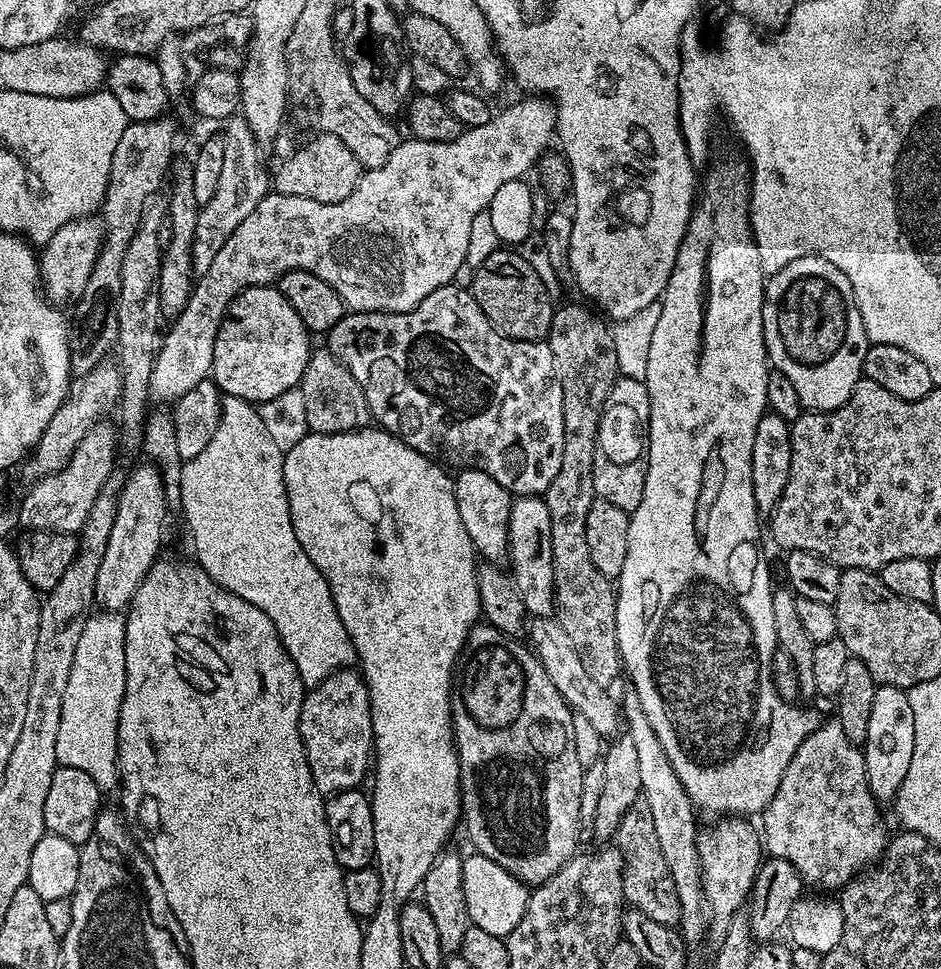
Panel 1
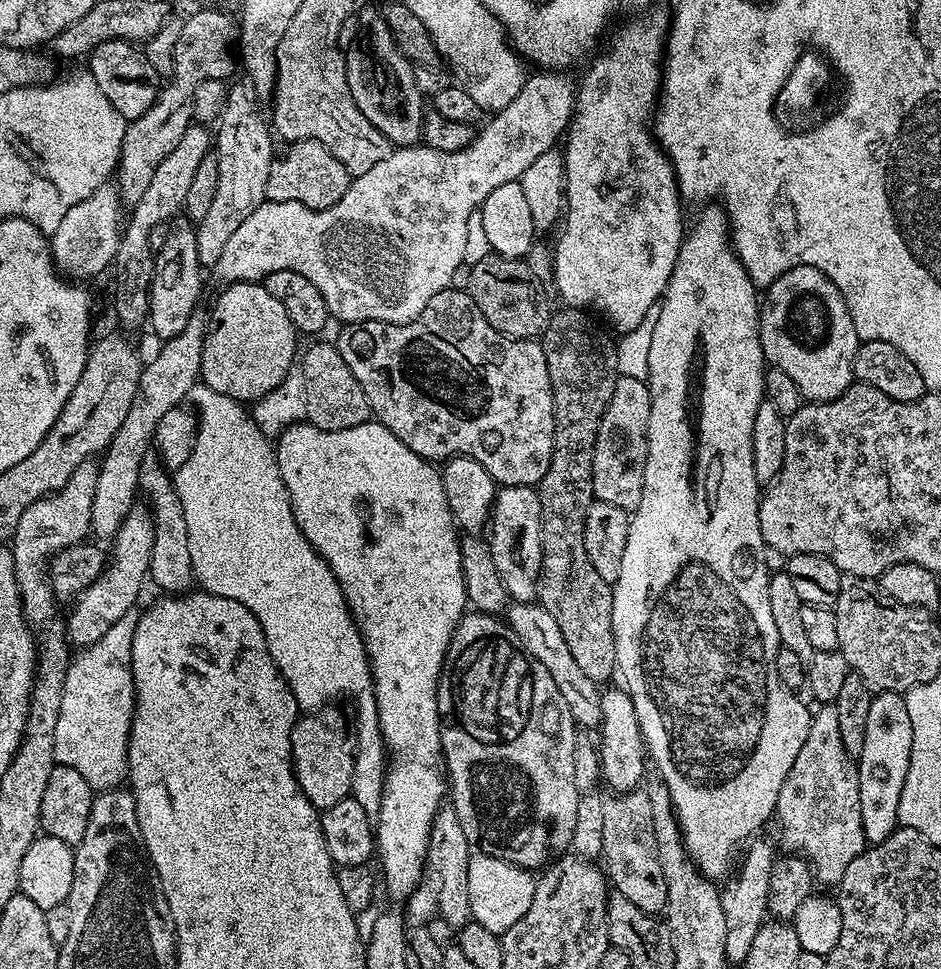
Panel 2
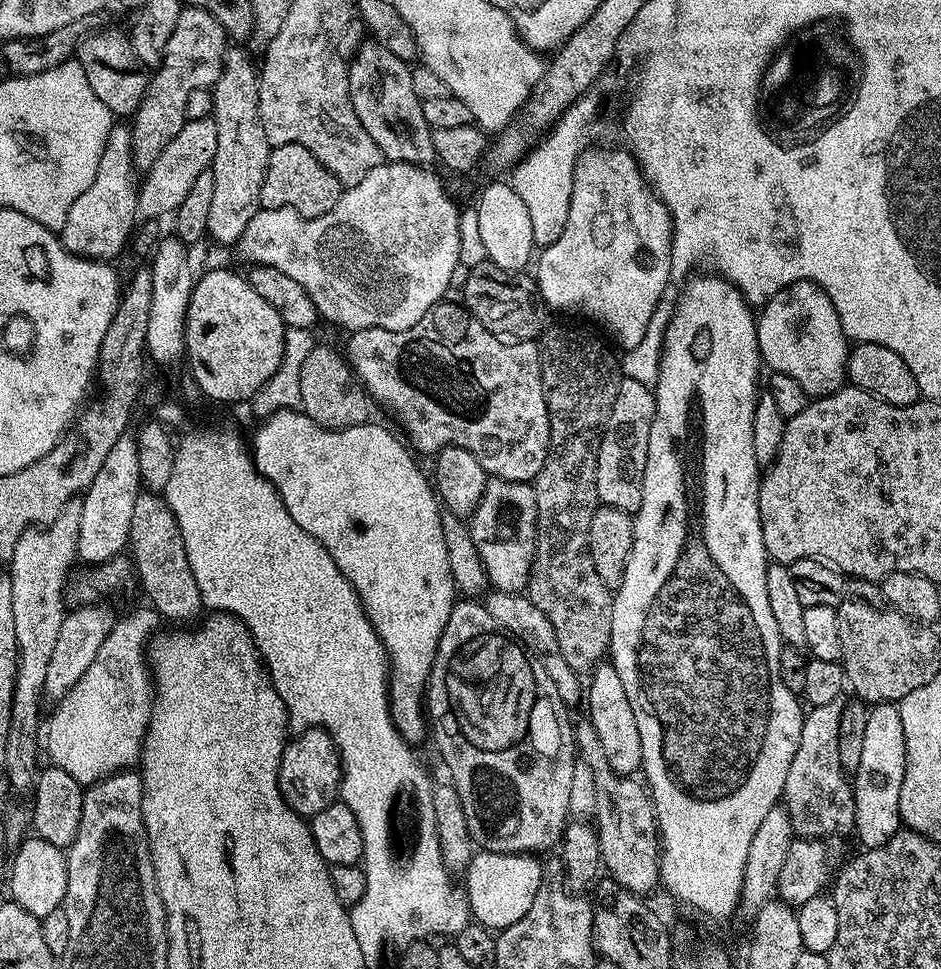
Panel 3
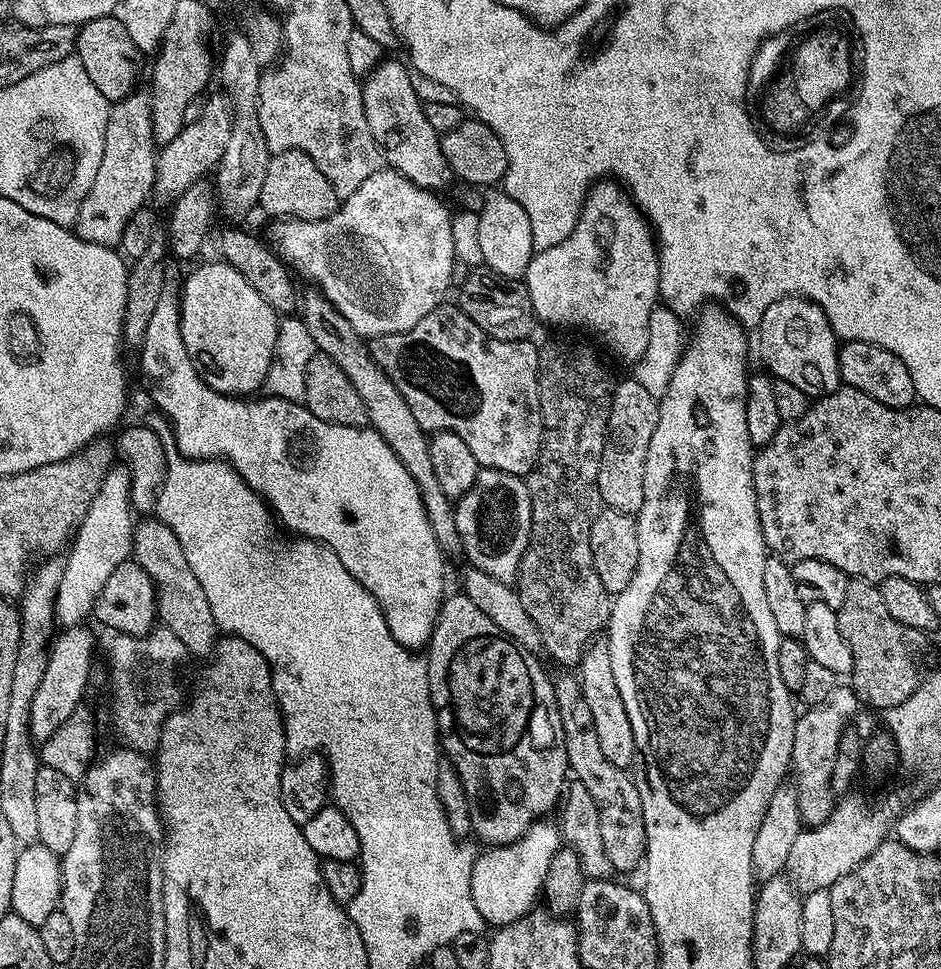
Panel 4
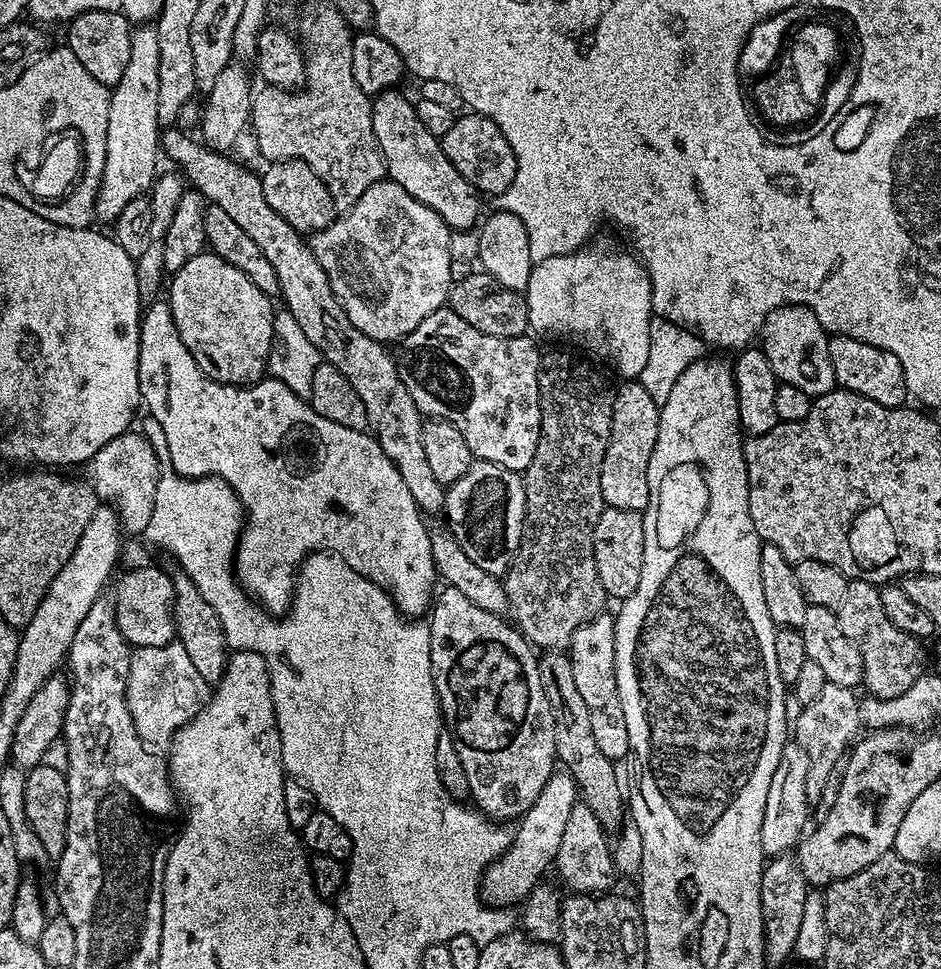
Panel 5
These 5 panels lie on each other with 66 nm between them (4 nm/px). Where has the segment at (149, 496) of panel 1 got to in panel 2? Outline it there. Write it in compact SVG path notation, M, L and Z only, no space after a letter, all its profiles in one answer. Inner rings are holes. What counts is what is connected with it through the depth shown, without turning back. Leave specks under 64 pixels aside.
M133 506L126 514L122 526L118 526L116 535L111 537L112 556L105 563L103 572L92 585L81 592L71 605L72 614L66 623L66 635L69 645L83 650L90 647L106 630L117 627L120 620L136 604L140 591L144 588L144 580L149 579L150 554L154 548L154 522L152 513L147 507Z

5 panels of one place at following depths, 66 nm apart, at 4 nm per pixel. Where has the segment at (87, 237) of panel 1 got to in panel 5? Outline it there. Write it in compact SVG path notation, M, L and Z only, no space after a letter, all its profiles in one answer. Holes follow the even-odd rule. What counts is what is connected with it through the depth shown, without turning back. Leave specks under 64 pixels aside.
M140 26L133 31L130 62L111 89L110 114L106 126L106 166L102 168L94 216L97 221L114 222L132 199L151 193L158 175L156 159L162 156L162 125L158 118L158 34L155 27Z

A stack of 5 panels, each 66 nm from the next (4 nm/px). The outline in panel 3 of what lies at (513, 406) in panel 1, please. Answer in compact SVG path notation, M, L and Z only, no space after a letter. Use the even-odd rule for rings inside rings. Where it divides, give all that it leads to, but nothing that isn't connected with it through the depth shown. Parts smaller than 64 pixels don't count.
M441 302L436 304L422 318L422 322L410 326L410 330L391 332L381 328L355 329L349 335L352 337L348 340L346 359L355 372L357 379L360 380L371 396L371 399L375 403L377 400L378 403L385 404L394 415L400 416L400 424L404 427L405 432L403 432L403 435L405 437L408 435L412 439L413 445L411 444L411 447L413 449L421 448L422 451L429 452L429 454L441 452L443 448L470 450L470 454L474 454L474 458L478 458L478 462L484 467L489 477L497 480L518 482L519 484L531 482L536 479L538 470L542 470L542 466L546 462L548 443L550 442L550 418L548 417L548 407L546 406L544 387L542 386L542 370L540 369L540 345L536 340L505 342L501 337L495 336L490 330L486 330L486 326L482 326L482 322L478 322L478 318L471 316L467 308L459 303L456 303L457 305L448 303Z

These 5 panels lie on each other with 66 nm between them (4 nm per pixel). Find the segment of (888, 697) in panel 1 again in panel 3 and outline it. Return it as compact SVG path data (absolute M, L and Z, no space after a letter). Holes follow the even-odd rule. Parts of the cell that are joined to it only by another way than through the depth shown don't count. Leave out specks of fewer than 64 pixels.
M882 703L873 705L868 711L868 718L866 722L866 731L863 741L862 755L860 759L860 764L857 770L852 774L852 795L855 798L855 822L853 824L853 831L856 832L863 849L877 849L878 846L885 845L890 838L896 836L902 826L902 821L900 819L900 807L898 806L898 801L901 797L902 792L902 780L905 777L905 731L902 730L901 714L899 707L896 704Z

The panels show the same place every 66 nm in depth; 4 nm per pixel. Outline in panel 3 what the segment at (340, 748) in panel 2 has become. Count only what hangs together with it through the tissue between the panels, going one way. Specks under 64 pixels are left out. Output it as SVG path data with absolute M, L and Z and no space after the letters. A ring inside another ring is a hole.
M308 728L292 739L285 743L280 759L280 797L298 815L311 818L322 814L326 806L337 803L340 794L340 752L325 728Z

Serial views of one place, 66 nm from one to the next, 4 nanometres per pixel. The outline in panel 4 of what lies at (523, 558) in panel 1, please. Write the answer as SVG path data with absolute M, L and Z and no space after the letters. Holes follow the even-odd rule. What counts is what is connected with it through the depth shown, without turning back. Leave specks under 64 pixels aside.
M481 468L470 490L466 490L466 494L455 501L454 507L456 510L454 522L458 526L463 555L468 555L467 563L473 568L490 574L490 578L498 578L498 582L512 584L516 579L516 572L522 562L522 554L530 538L532 507L527 483L521 477L506 474L497 468Z

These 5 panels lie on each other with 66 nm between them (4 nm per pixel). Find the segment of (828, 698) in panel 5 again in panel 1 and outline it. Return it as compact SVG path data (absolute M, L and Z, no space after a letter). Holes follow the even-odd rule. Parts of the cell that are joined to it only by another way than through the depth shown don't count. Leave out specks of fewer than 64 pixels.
M825 719L804 739L802 746L798 746L794 758L790 758L790 766L786 766L786 774L782 774L782 782L778 782L774 798L764 809L762 844L768 856L777 856L790 862L790 866L798 870L805 885L812 887L813 884L816 890L839 890L869 866L875 865L881 859L880 855L885 855L890 836L884 833L879 807L881 805L867 784L863 751L846 738L838 719Z

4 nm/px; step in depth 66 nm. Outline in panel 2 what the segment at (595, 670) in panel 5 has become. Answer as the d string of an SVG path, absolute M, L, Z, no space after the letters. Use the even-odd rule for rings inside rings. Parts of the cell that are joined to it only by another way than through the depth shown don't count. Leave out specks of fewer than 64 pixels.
M605 687L600 693L600 727L598 729L600 774L605 785L608 783L610 787L616 788L612 790L623 794L629 790L636 790L641 787L640 779L644 776L644 764L646 768L646 749L640 723L638 722L638 714L634 714L634 702L629 698L623 687L612 687Z

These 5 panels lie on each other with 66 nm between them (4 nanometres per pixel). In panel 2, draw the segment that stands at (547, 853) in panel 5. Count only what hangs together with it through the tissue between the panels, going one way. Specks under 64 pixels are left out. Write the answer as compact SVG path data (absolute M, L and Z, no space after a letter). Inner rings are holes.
M473 851L468 867L470 878L470 910L472 920L486 926L486 930L503 934L514 926L530 910L530 901L534 899L537 877L529 869L519 868L502 858L485 856L483 852Z

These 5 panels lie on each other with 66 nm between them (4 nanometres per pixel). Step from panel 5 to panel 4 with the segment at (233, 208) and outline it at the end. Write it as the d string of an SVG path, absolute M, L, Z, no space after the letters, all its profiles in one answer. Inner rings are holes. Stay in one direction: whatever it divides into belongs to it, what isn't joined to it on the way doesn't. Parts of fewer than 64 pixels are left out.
M319 290L311 291L299 297L298 316L303 320L306 330L310 330L310 338L314 338L316 351L338 362L342 374L350 378L354 390L358 390L362 403L366 405L368 424L384 439L386 446L390 446L390 450L398 454L398 462L402 462L410 478L414 478L422 506L426 510L426 518L430 522L430 530L434 530L434 538L438 538L438 546L445 554L459 553L460 535L454 522L456 510L454 502L438 483L438 474L434 474L434 466L430 463L429 433L418 426L418 421L414 419L410 406L406 406L406 398L402 398L398 386L394 386L394 382L390 382L390 378L376 365L365 337L359 336L352 329L350 322L342 318L340 311Z

